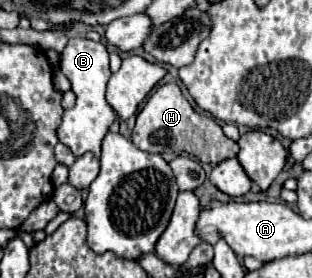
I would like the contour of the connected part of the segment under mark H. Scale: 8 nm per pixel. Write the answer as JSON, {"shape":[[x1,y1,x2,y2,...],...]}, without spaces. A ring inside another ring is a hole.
{"shape":[[176,83,160,85,154,95,150,95,136,117,132,143,146,153,190,153,208,165,218,165,220,161,238,155,238,143,224,135,218,121,194,111]]}

